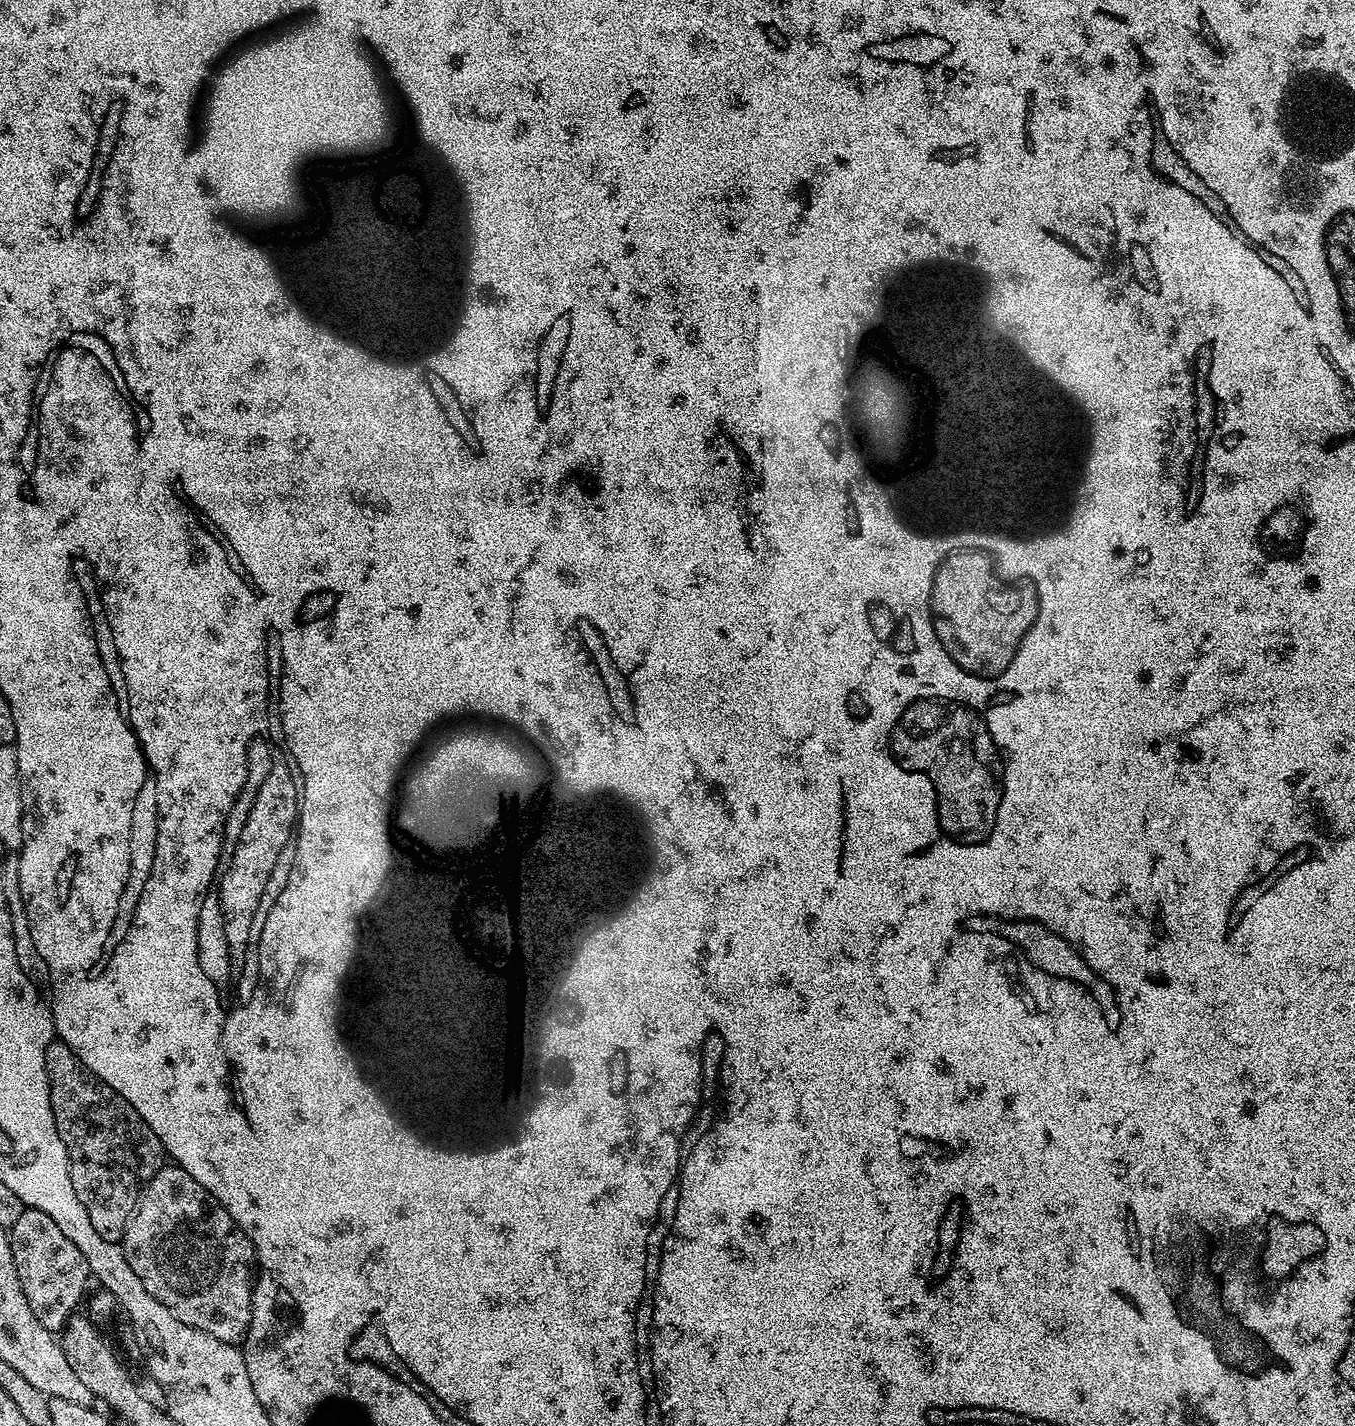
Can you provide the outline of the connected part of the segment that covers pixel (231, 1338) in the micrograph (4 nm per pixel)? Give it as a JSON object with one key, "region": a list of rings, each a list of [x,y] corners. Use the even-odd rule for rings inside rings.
{"region":[[[166,1174],[162,1178],[157,1178],[152,1187],[146,1192],[146,1198],[142,1199],[141,1205],[138,1207],[138,1215],[135,1216],[134,1223],[129,1228],[127,1244],[131,1249],[128,1252],[128,1259],[133,1261],[136,1268],[142,1273],[145,1289],[150,1295],[162,1302],[162,1306],[169,1308],[175,1316],[182,1322],[186,1322],[186,1326],[194,1326],[198,1330],[202,1330],[206,1334],[210,1334],[214,1338],[218,1338],[227,1344],[239,1345],[241,1341],[249,1335],[252,1327],[252,1290],[254,1287],[254,1253],[249,1249],[247,1234],[234,1222],[234,1218],[225,1216],[225,1211],[214,1203],[210,1203],[209,1199],[202,1196],[200,1188],[196,1184],[183,1181],[184,1200],[172,1200],[172,1180],[171,1175]]]}

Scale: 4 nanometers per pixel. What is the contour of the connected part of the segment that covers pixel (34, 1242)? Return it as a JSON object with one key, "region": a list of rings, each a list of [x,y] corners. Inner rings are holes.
{"region":[[[38,1214],[20,1219],[22,1222],[12,1224],[9,1233],[19,1288],[25,1295],[34,1318],[56,1334],[63,1331],[68,1319],[77,1311],[76,1306],[92,1278],[89,1266],[76,1266],[76,1260],[66,1260],[68,1256],[58,1256],[58,1250],[44,1248],[41,1236],[46,1228]]]}

